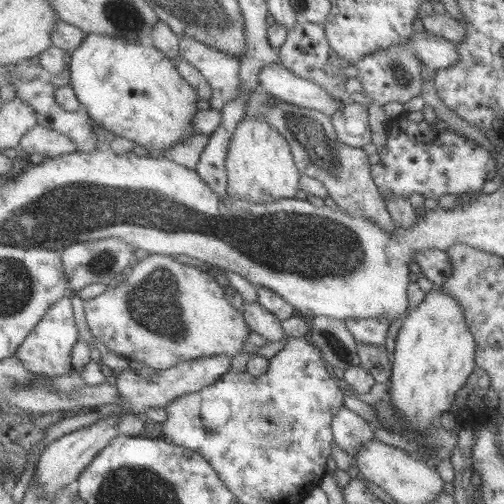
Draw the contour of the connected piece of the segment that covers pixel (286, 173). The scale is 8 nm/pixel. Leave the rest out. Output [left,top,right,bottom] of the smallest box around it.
[227,115,302,203]

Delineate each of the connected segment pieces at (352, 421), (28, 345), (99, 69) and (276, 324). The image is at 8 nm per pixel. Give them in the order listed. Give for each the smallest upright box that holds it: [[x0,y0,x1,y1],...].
[[333,407,375,460],[15,296,81,378],[70,33,199,156],[243,302,289,343]]

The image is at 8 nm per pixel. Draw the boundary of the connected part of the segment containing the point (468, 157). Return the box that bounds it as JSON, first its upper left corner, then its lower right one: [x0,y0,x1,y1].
[371,114,495,199]

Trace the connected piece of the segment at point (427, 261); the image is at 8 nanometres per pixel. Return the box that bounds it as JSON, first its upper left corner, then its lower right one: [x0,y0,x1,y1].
[413,250,453,286]

